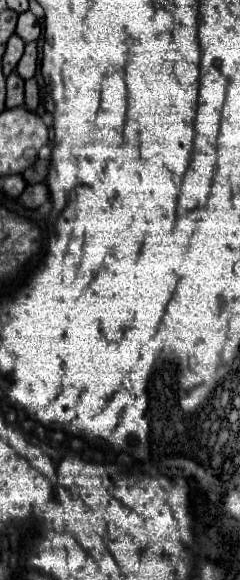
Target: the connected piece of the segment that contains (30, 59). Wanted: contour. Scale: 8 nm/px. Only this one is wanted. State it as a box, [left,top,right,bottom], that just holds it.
[16,43,38,79]

